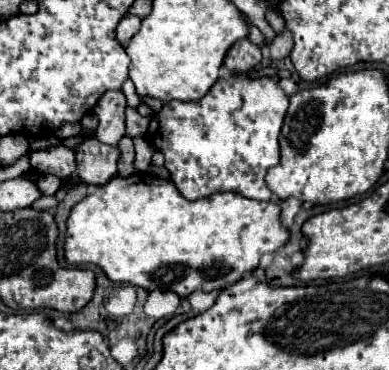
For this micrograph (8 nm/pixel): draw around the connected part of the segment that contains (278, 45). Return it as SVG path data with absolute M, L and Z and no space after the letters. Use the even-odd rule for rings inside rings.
M285 29L285 31L283 31L281 35L277 35L275 41L269 45L269 49L271 49L271 53L269 53L271 61L275 63L275 61L279 61L279 59L285 59L285 57L289 55L289 51L291 51L291 45L293 45L293 37L291 37L289 31Z

